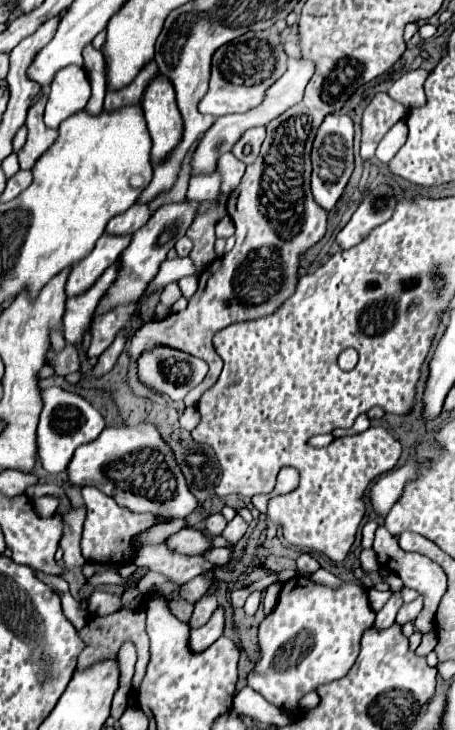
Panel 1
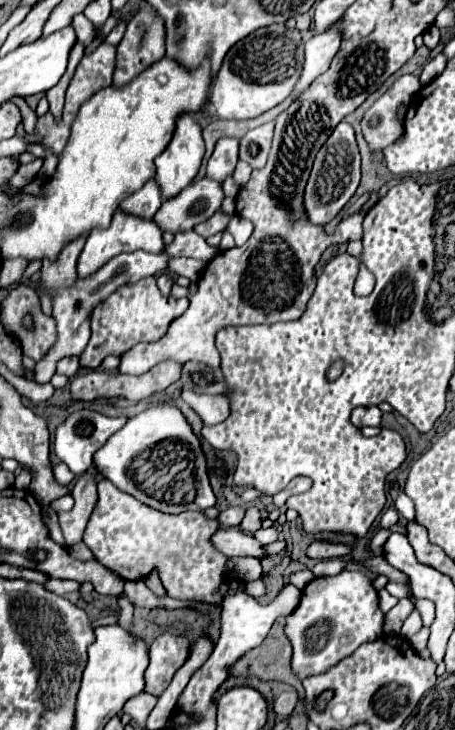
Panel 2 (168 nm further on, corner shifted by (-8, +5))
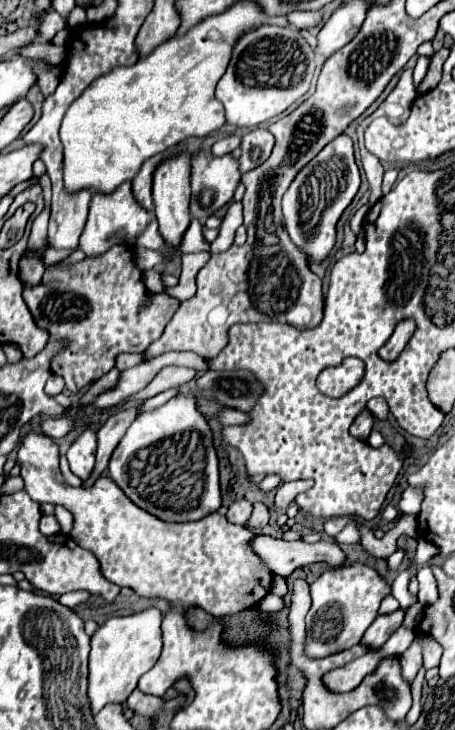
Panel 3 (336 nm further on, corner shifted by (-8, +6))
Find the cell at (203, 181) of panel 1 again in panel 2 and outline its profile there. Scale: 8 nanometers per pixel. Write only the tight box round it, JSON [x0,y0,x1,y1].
[206,137,238,183]

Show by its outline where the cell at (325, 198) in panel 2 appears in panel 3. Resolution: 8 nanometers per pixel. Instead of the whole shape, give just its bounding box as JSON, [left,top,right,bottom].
[282,134,360,260]

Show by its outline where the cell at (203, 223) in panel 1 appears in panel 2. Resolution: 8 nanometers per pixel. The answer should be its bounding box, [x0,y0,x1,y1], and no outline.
[194,211,230,239]

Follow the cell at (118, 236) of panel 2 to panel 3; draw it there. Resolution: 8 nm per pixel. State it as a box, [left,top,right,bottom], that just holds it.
[80,182,156,256]

